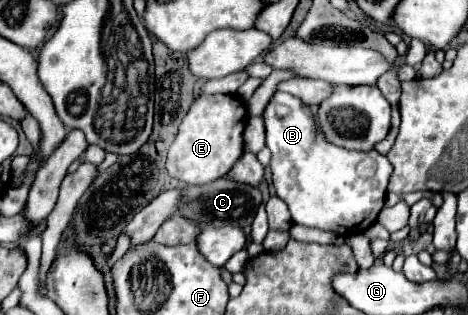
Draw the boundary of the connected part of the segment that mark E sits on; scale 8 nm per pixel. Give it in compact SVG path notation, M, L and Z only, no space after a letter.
M213 94L213 96L199 96L187 116L183 118L181 126L179 126L179 134L173 142L173 146L169 148L169 156L167 156L167 172L183 182L183 184L207 184L211 180L217 180L221 176L225 176L233 164L239 160L239 156L243 154L243 130L245 130L245 122L247 122L247 108L245 108L245 100L239 94Z

